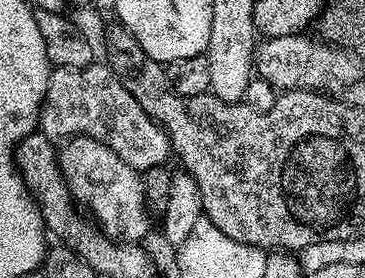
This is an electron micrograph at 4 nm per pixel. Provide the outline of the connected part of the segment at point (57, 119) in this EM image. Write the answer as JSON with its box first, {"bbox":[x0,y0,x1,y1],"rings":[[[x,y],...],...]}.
{"bbox":[39,64,157,172],"rings":[[[105,64],[84,66],[82,70],[54,69],[49,76],[45,98],[41,101],[39,130],[54,140],[68,140],[78,135],[94,138],[115,153],[125,154],[123,160],[129,158],[126,163],[138,172],[155,168],[153,162],[157,162],[153,121]]]}

